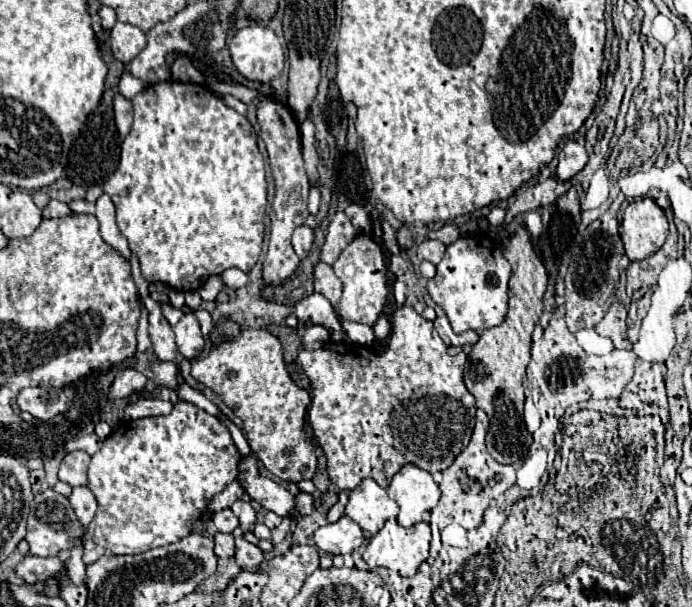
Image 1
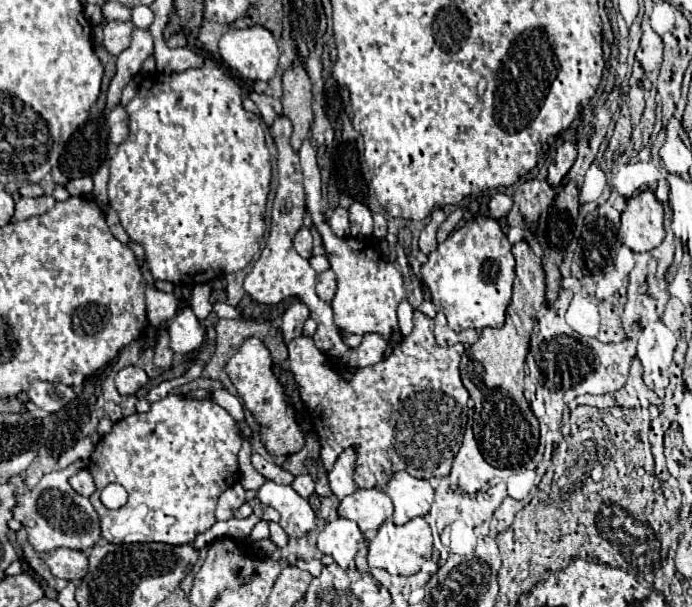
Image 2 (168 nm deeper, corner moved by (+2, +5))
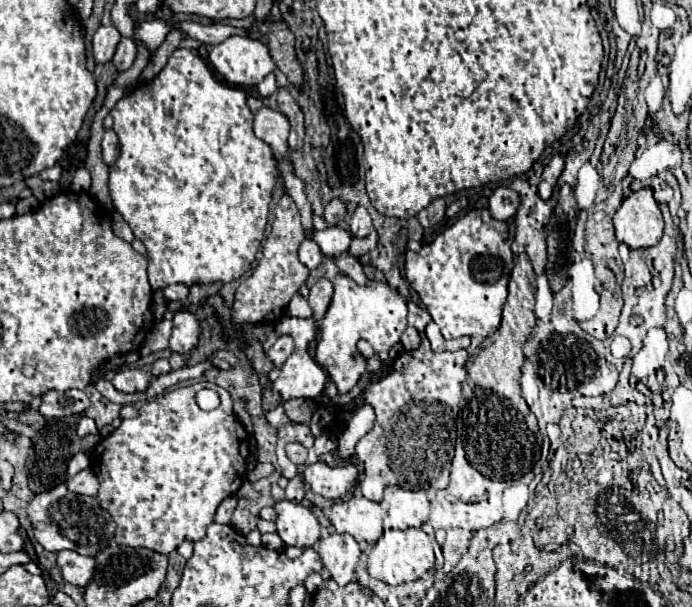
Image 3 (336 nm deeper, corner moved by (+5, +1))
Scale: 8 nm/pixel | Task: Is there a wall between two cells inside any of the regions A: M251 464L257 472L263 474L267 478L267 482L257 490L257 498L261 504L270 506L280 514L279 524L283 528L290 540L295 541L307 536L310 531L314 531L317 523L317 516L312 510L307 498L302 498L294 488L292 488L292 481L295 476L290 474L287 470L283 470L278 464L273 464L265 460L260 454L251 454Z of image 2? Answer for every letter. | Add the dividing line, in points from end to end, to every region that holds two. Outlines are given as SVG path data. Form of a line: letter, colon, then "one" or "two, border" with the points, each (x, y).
A: two, border (267, 480), (270, 479), (280, 484), (291, 485)

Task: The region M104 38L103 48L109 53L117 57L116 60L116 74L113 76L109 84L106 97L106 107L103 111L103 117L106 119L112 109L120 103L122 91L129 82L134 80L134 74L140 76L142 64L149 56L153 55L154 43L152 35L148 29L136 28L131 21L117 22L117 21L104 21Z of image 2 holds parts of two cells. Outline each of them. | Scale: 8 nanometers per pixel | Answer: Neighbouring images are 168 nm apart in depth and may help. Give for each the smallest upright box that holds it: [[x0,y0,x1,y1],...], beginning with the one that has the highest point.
[[103,21,134,57],[103,27,154,119]]

